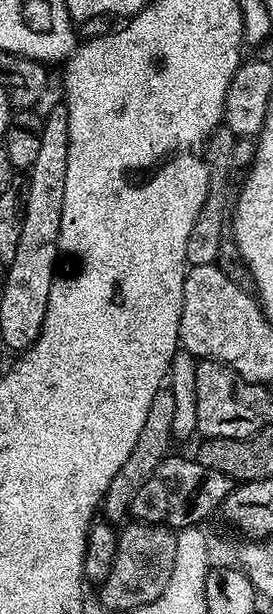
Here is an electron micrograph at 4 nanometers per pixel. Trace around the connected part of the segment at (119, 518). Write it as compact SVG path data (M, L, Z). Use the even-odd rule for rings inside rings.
M162 389L158 393L154 393L154 402L150 404L150 413L146 413L146 425L142 425L142 433L139 435L134 449L130 452L130 457L126 457L122 469L118 469L118 473L114 473L114 481L110 481L110 489L106 489L104 494L102 515L107 522L120 525L129 518L132 502L138 489L142 489L142 485L146 485L150 473L154 473L154 469L158 469L158 465L169 454L168 446L174 443L173 418L174 397L170 391Z

